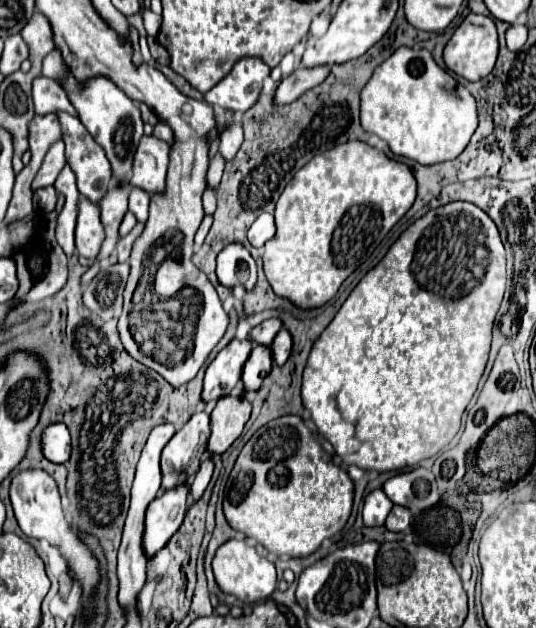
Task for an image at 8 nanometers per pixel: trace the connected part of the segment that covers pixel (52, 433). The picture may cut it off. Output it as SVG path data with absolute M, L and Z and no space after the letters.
M63 423L45 429L43 455L53 463L67 463L71 457L71 433Z

